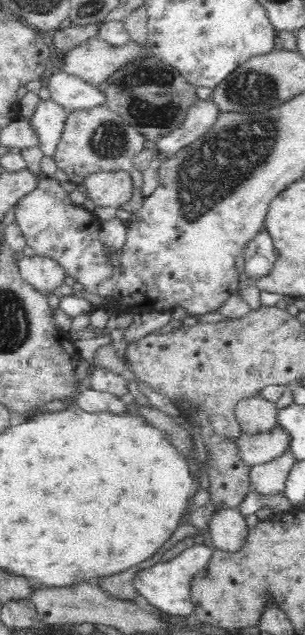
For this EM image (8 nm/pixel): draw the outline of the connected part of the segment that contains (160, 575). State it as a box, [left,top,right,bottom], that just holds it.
[133,544,212,617]

